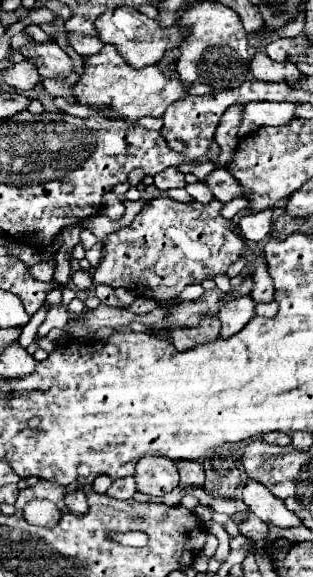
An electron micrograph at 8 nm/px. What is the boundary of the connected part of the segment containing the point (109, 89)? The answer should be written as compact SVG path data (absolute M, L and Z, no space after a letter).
M105 44L97 54L87 56L85 60L85 72L79 76L77 84L73 86L73 98L77 104L83 106L95 106L95 108L111 108L115 110L117 118L123 120L139 120L143 116L161 118L173 102L177 102L181 96L187 96L185 84L177 78L177 72L171 70L169 76L165 76L157 64L141 70L129 68L121 56L117 56L117 50L111 44Z

